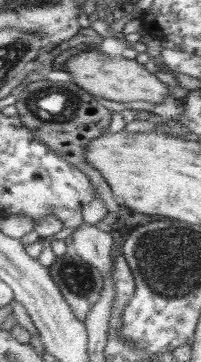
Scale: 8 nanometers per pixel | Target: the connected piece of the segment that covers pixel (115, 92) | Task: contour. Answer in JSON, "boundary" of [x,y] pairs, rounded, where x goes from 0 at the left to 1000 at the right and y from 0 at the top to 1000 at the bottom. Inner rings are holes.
{"boundary":[[[398,141],[328,163],[323,193],[353,204],[378,235],[498,273],[577,282],[806,282],[841,265],[831,232],[806,229],[677,163],[647,166],[607,152],[542,157],[507,141]]]}

